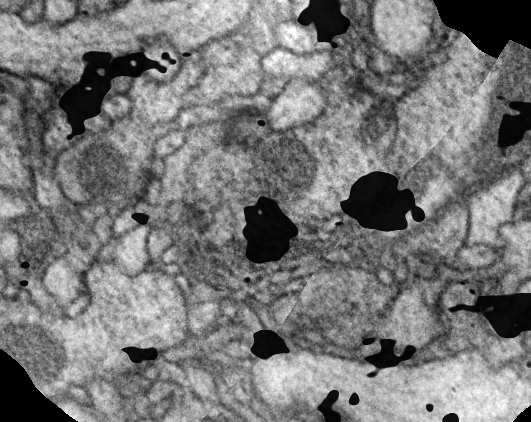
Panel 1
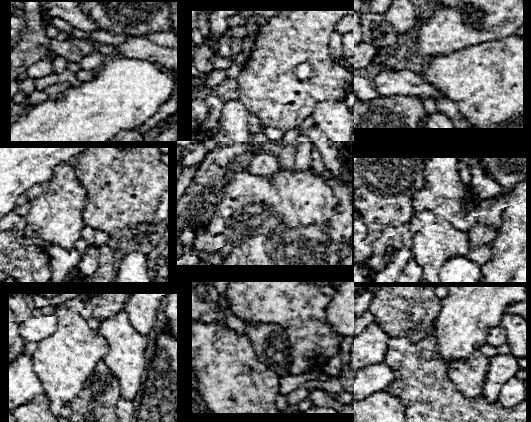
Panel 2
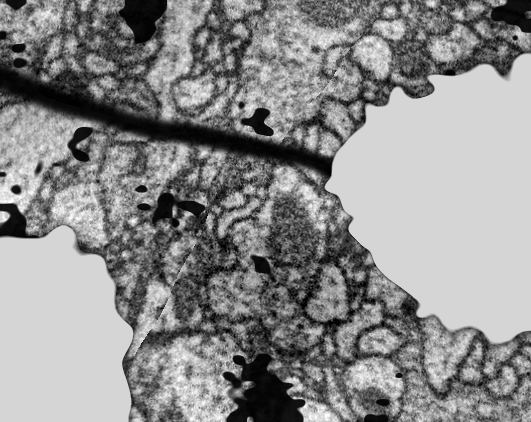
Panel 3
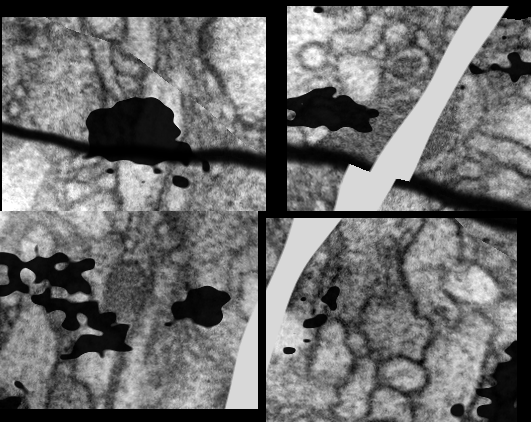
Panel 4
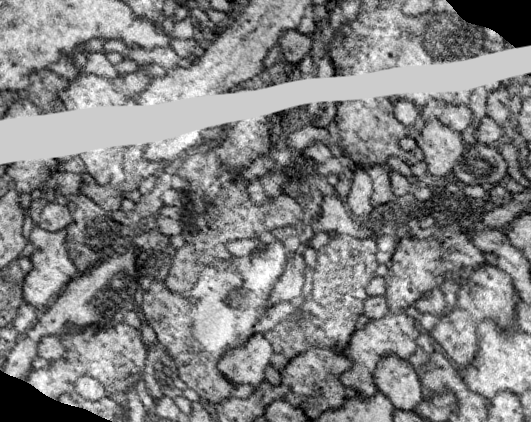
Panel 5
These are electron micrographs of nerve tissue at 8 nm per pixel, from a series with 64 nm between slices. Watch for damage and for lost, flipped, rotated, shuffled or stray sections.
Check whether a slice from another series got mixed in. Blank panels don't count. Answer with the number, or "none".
none

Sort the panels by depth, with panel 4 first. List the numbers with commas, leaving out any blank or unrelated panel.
4, 5, 3, 1, 2

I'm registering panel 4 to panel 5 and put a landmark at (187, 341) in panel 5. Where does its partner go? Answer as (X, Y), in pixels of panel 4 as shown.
(275, 364)

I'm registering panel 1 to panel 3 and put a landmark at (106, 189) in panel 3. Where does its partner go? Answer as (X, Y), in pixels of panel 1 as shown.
(381, 315)

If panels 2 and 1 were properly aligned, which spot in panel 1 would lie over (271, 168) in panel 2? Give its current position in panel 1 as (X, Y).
(214, 227)

